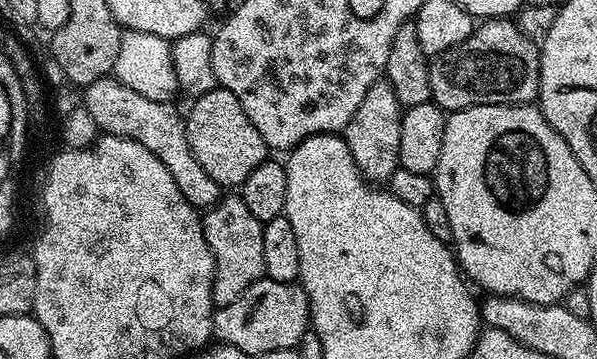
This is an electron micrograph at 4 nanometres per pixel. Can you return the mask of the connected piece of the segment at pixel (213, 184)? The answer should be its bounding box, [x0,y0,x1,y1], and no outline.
[81,77,220,209]

